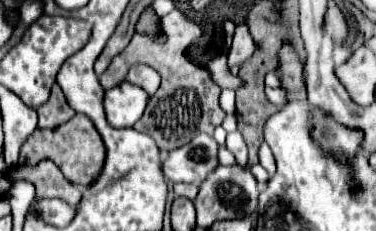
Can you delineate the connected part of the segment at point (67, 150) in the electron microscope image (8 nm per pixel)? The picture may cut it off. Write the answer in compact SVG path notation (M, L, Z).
M77 113L75 121L67 121L55 129L37 129L21 147L21 163L37 165L43 159L51 159L53 163L59 165L63 175L71 179L73 185L87 187L99 177L105 165L105 151L107 149L103 145L103 139L95 125L91 123L91 119Z

